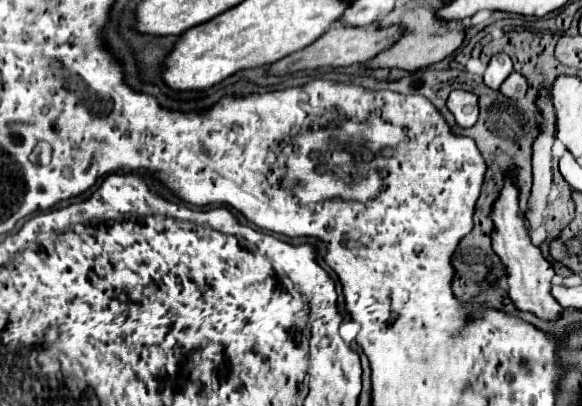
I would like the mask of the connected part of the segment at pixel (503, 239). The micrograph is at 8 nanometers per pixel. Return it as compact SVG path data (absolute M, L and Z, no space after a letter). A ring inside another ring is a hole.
M512 169L504 175L504 187L494 201L494 211L490 211L490 219L494 225L492 235L492 249L502 259L502 263L508 269L508 297L512 299L514 307L518 311L530 311L542 321L556 321L562 315L562 307L556 303L556 299L550 295L554 269L552 265L542 257L540 249L530 241L530 235L526 233L524 221L520 217L518 207L518 185L516 185L516 173Z

